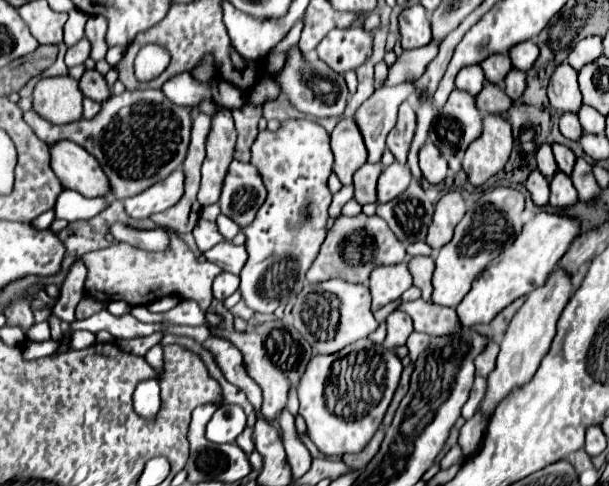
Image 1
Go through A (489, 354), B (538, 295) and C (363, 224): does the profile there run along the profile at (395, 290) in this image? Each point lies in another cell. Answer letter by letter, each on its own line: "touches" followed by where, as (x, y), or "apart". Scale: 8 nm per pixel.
A: apart
B: apart
C: touches (388, 265)

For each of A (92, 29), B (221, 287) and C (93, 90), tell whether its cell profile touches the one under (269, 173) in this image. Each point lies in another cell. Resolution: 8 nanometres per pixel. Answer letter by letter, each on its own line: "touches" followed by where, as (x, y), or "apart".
A: apart
B: touches (239, 281)
C: apart

